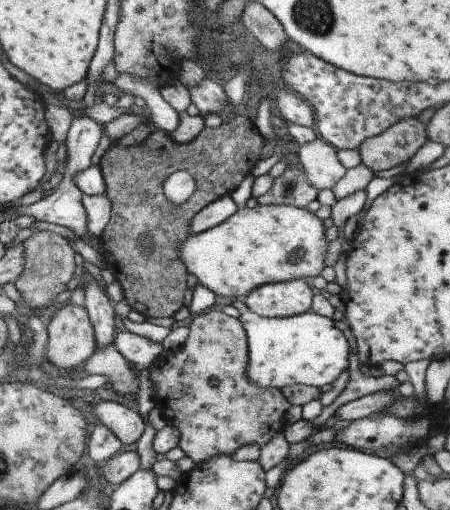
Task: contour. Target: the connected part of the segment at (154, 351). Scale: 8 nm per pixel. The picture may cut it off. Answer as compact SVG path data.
M124 328L117 332L114 343L139 373L149 369L159 357L166 353L162 342L149 341L147 337L141 337Z

